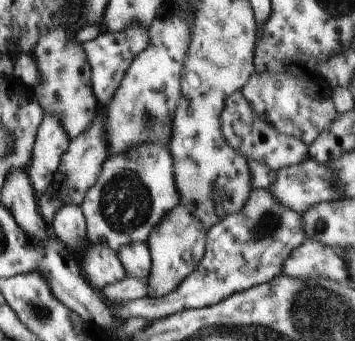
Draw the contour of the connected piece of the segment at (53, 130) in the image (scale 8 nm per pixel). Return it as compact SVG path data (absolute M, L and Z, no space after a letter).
M44 111L42 113L42 121L33 142L31 162L25 169L31 189L36 196L42 194L48 187L61 156L69 145L68 135L58 123L58 119L50 113Z

